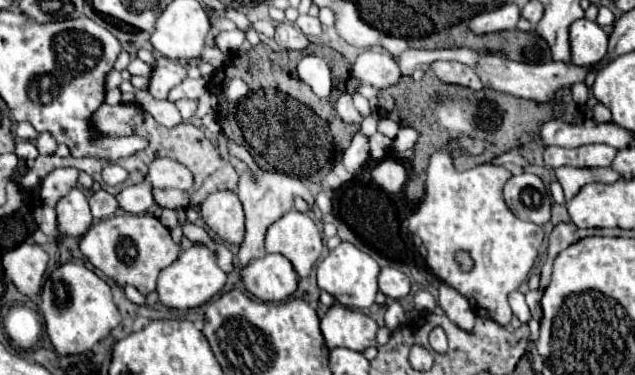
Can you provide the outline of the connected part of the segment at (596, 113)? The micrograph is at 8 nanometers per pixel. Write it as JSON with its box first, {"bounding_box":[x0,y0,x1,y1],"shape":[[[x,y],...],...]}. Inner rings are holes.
{"bounding_box":[592,103,612,123],"shape":[[[596,103],[596,105],[592,107],[592,119],[598,121],[598,123],[610,123],[610,121],[612,121],[612,119],[610,119],[610,109],[604,107],[602,103]]]}

